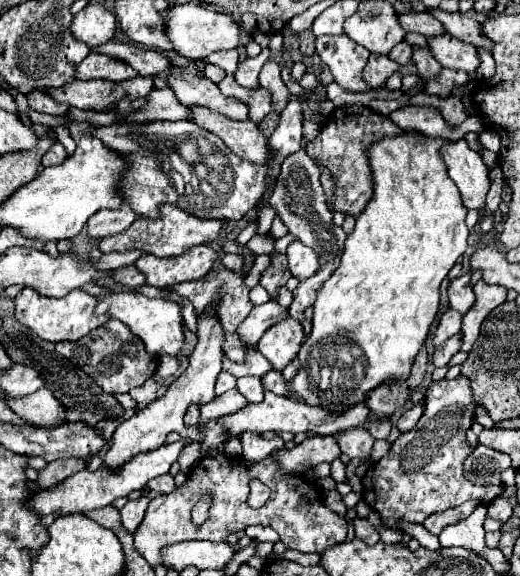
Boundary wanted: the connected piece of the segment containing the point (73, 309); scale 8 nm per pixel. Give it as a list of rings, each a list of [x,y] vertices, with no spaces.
[[[24,287],[16,299],[16,319],[18,323],[22,323],[24,327],[30,327],[38,337],[42,337],[44,341],[78,341],[84,335],[88,335],[92,329],[100,327],[102,323],[106,323],[110,317],[106,315],[96,315],[94,307],[96,307],[96,297],[84,293],[82,289],[74,289],[70,291],[66,297],[60,299],[52,299],[52,297],[42,297],[38,295],[34,289]]]

